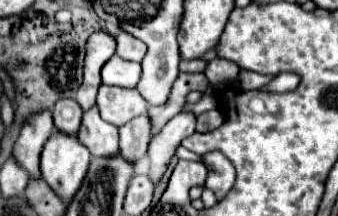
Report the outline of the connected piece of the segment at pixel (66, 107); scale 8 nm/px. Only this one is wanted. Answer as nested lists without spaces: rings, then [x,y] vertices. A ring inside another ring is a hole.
[[[60,99],[52,111],[56,131],[66,135],[76,135],[82,121],[82,109],[74,99]]]

